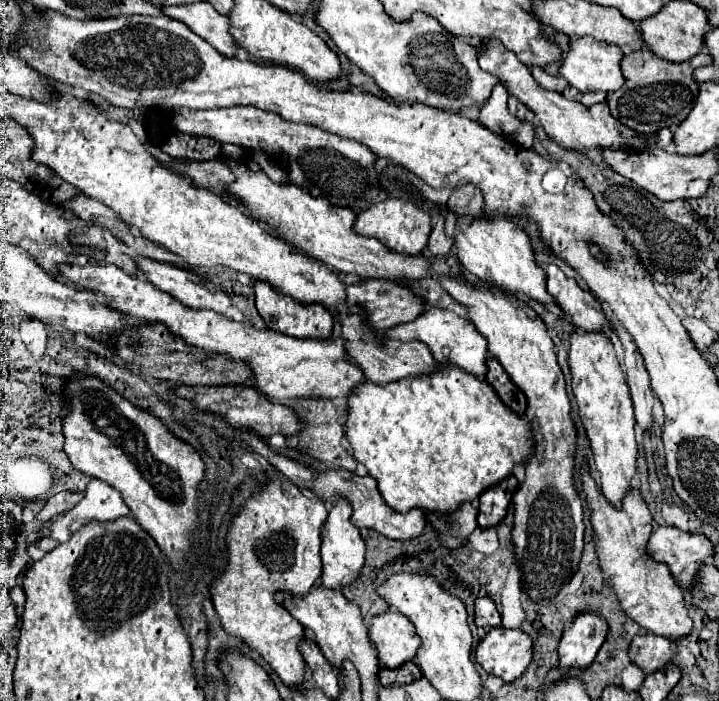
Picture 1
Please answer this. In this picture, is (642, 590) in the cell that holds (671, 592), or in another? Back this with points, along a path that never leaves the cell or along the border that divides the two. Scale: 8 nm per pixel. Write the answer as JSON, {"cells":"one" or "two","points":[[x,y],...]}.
{"cells":"one","points":[[667,591],[653,598]]}

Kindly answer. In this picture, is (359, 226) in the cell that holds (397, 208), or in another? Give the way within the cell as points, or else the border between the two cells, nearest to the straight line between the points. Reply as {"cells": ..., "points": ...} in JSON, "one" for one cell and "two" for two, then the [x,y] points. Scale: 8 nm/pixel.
{"cells":"one","points":[[397,219],[375,219]]}

